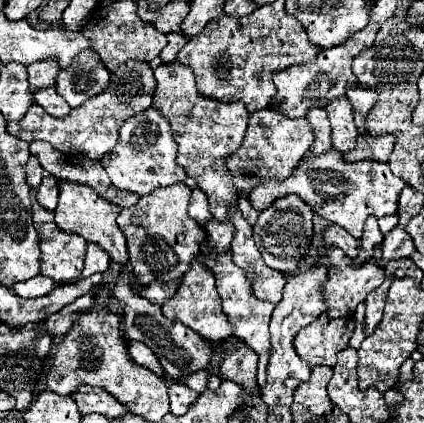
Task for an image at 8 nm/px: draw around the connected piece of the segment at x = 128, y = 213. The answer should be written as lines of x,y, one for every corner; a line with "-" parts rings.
178,182
142,196
134,206
124,208
118,214
118,226
126,236
128,260
142,286
156,280
178,280
186,270
190,270
192,260
198,256
200,242
206,234
202,226
188,216
190,194
192,190
184,182

